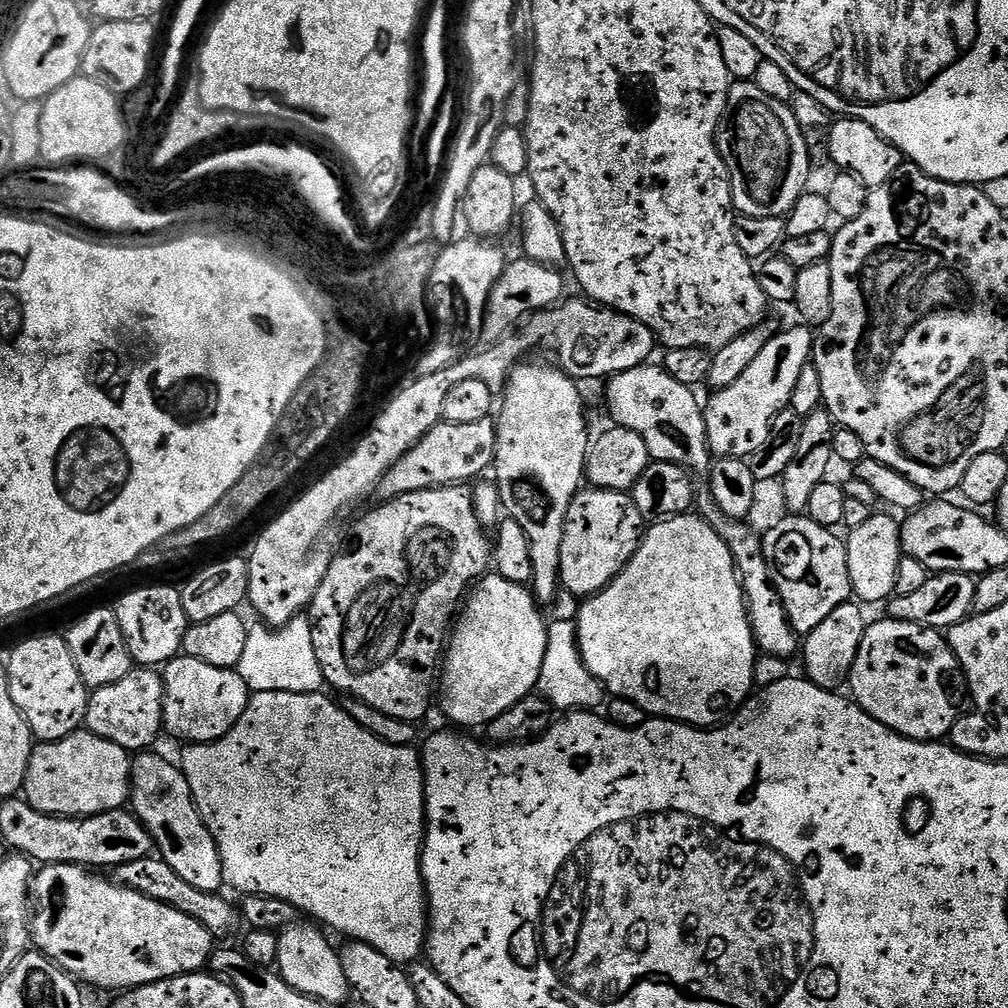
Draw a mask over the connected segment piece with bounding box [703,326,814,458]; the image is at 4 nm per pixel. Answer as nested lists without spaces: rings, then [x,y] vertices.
[[[811,327],[777,331],[776,337],[750,362],[738,382],[713,391],[703,405],[708,451],[716,458],[747,458],[766,442],[778,413],[792,403],[794,385],[812,359],[814,332]]]

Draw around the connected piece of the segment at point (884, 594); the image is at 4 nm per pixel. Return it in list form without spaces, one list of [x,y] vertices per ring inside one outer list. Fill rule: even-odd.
[[[874,514],[866,518],[862,526],[851,529],[847,535],[848,565],[853,597],[865,605],[880,603],[883,605],[896,591],[896,579],[900,569],[902,549],[898,520],[892,516]]]

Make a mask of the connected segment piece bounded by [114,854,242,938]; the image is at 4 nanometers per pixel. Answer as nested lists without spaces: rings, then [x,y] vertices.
[[[153,854],[138,858],[138,862],[119,864],[114,870],[114,879],[117,884],[123,884],[130,890],[138,890],[138,894],[146,894],[146,898],[154,898],[174,910],[182,910],[182,914],[190,914],[190,918],[206,926],[214,938],[228,936],[236,927],[241,927],[242,912],[237,905],[235,908],[220,892],[194,890],[194,886],[190,886],[190,882],[182,882],[182,878],[178,878],[178,874],[174,874],[174,870],[170,870],[170,866],[166,866],[159,855]]]

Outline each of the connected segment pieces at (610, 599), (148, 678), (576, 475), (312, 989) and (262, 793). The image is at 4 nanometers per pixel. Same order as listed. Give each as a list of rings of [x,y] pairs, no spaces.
[[[685,514],[653,523],[643,533],[640,548],[634,554],[634,558],[630,558],[628,565],[602,591],[595,596],[587,597],[581,604],[584,605],[581,606],[580,613],[574,616],[574,623],[581,657],[590,674],[604,685],[605,693],[613,697],[621,696],[642,706],[642,710],[648,713],[649,717],[678,720],[681,724],[690,724],[707,730],[725,723],[743,706],[745,700],[753,695],[758,649],[752,636],[752,624],[748,621],[748,605],[744,602],[744,590],[736,571],[736,559],[733,558],[723,538],[699,515]]]
[[[143,666],[133,667],[126,678],[121,678],[110,686],[95,689],[88,697],[88,709],[84,719],[87,731],[98,734],[98,738],[106,738],[118,746],[122,746],[130,754],[139,754],[153,747],[164,727],[164,677],[156,668]]]
[[[529,362],[521,363],[514,371],[509,374],[508,382],[504,386],[502,399],[498,404],[498,415],[496,421],[496,458],[494,461],[494,473],[496,472],[496,484],[500,487],[500,500],[504,503],[504,508],[507,515],[514,522],[518,522],[518,526],[522,526],[522,530],[526,530],[526,538],[530,538],[530,558],[534,562],[534,574],[530,591],[541,605],[547,606],[556,600],[556,595],[561,595],[560,587],[560,555],[562,554],[562,530],[566,522],[566,514],[570,510],[570,502],[576,497],[576,493],[581,491],[582,485],[585,483],[586,477],[584,474],[584,464],[588,460],[588,450],[590,447],[590,435],[584,429],[584,400],[580,397],[577,381],[572,377],[560,371],[555,366],[547,368],[544,364],[528,364]]]
[[[297,922],[279,933],[278,975],[294,990],[306,994],[315,1000],[321,1000],[325,1006],[340,1004],[350,996],[346,970],[342,970],[337,945],[332,945],[315,923]]]
[[[323,691],[311,692],[310,694],[286,694],[285,692],[257,692],[251,697],[246,706],[246,710],[242,714],[242,718],[238,718],[238,722],[228,731],[220,740],[215,740],[209,744],[188,744],[185,747],[184,757],[178,760],[179,767],[184,769],[184,776],[190,782],[190,790],[192,797],[196,803],[196,809],[200,812],[202,822],[210,830],[210,834],[214,838],[214,842],[218,846],[218,854],[222,858],[222,870],[224,871],[224,883],[230,889],[240,892],[244,896],[265,896],[266,898],[278,898],[282,902],[290,902],[290,906],[294,906],[297,913],[306,915],[311,918],[317,925],[323,926],[325,929],[333,928],[336,932],[348,936],[349,941],[357,944],[369,944],[374,946],[374,950],[378,950],[378,954],[386,954],[386,958],[390,958],[395,964],[403,965],[404,952],[416,952],[425,947],[428,938],[428,895],[424,893],[424,879],[422,878],[422,870],[420,869],[420,850],[424,847],[424,770],[422,767],[422,756],[415,747],[407,744],[391,744],[390,742],[382,742],[382,738],[378,738],[374,734],[370,734],[370,730],[366,730],[362,726],[358,726],[358,722],[354,722],[354,718],[350,718],[350,714],[344,711],[339,703],[335,704],[330,697],[324,696]]]

